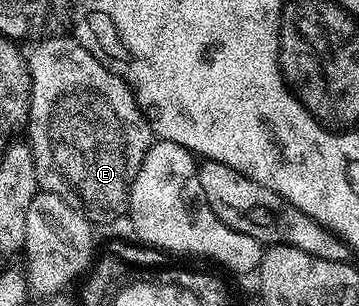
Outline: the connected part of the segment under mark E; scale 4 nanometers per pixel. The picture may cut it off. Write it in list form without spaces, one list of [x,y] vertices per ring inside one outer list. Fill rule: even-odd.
[[[71,36],[47,38],[40,40],[45,42],[37,41],[32,54],[27,55],[32,95],[28,101],[26,141],[32,147],[37,187],[62,196],[66,204],[80,211],[93,224],[127,215],[134,176],[138,176],[138,168],[142,168],[142,160],[154,141],[150,124],[140,111],[132,89],[97,55]]]

